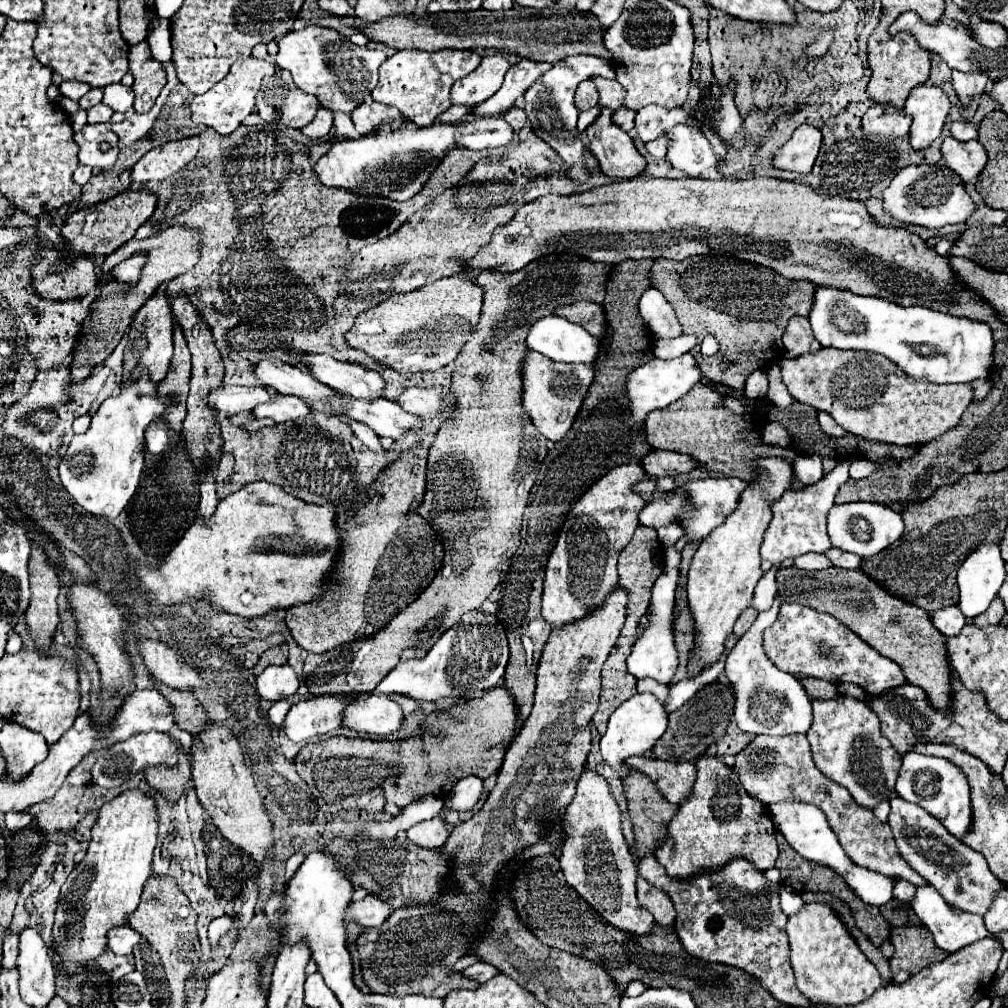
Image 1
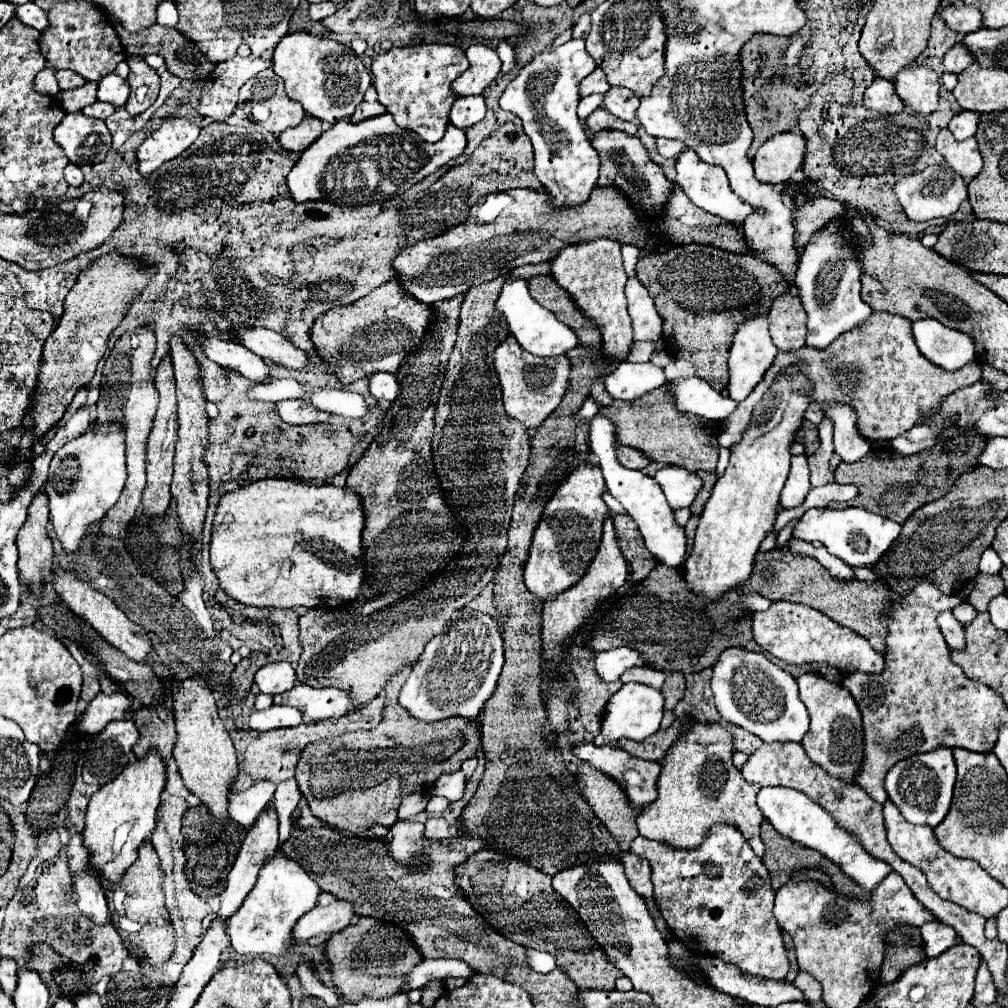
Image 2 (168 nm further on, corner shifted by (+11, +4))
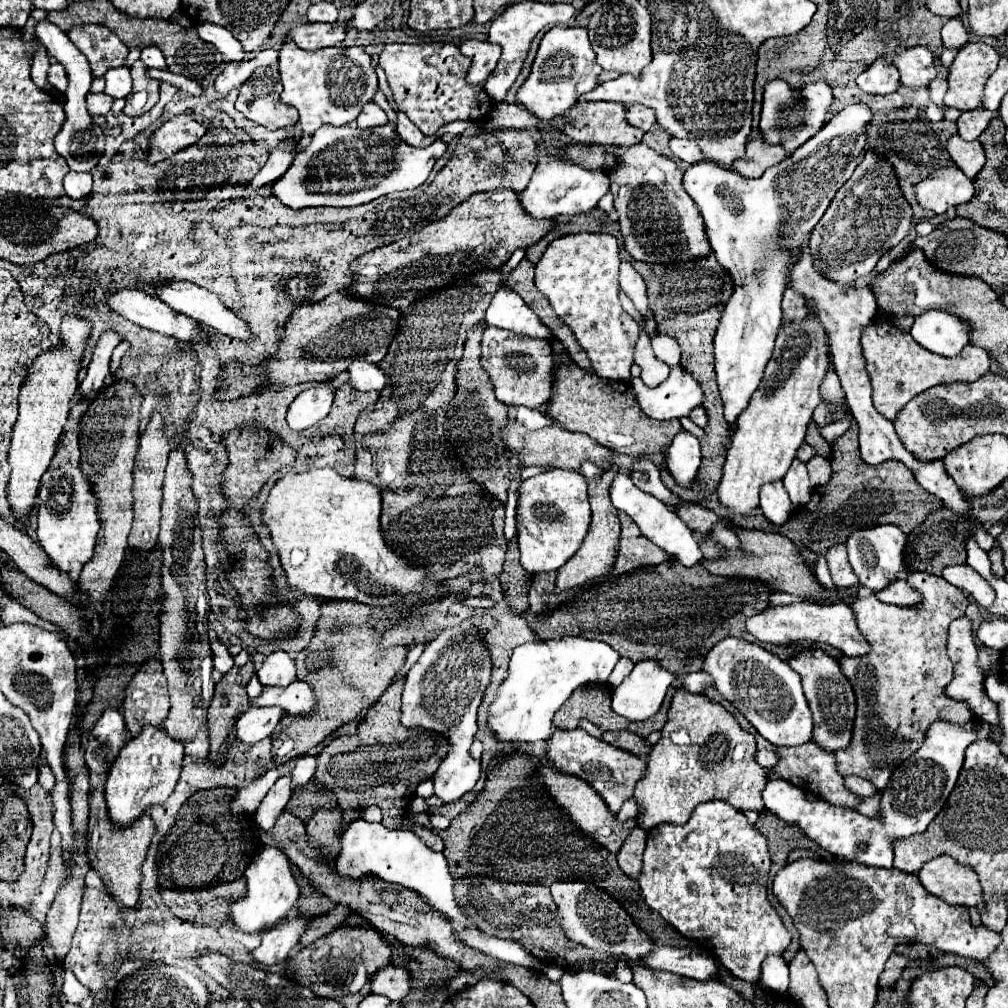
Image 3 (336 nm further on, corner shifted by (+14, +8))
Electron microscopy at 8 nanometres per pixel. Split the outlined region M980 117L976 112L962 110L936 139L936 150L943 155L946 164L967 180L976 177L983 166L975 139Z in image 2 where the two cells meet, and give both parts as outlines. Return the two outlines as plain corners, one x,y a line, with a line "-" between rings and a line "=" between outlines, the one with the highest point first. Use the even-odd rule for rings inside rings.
962,110
954,115
947,129
954,135
956,140
965,141
965,139
976,136
980,117
981,114
976,112
=
944,128
938,134
935,146
938,153
943,155
946,164
963,179
970,180
980,173
983,159
975,137
958,141
947,128

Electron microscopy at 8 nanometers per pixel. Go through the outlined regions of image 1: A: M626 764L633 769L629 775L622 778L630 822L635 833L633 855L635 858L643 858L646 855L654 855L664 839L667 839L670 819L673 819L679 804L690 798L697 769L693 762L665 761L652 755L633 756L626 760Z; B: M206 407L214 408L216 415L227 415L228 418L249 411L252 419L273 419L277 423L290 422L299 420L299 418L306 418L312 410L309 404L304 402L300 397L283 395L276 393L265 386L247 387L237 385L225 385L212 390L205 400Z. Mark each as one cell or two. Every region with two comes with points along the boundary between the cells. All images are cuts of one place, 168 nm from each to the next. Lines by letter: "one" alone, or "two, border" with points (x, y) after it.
A: two, border (633, 770), (642, 771), (668, 801), (678, 804)
B: two, border (277, 393), (260, 402), (250, 412)

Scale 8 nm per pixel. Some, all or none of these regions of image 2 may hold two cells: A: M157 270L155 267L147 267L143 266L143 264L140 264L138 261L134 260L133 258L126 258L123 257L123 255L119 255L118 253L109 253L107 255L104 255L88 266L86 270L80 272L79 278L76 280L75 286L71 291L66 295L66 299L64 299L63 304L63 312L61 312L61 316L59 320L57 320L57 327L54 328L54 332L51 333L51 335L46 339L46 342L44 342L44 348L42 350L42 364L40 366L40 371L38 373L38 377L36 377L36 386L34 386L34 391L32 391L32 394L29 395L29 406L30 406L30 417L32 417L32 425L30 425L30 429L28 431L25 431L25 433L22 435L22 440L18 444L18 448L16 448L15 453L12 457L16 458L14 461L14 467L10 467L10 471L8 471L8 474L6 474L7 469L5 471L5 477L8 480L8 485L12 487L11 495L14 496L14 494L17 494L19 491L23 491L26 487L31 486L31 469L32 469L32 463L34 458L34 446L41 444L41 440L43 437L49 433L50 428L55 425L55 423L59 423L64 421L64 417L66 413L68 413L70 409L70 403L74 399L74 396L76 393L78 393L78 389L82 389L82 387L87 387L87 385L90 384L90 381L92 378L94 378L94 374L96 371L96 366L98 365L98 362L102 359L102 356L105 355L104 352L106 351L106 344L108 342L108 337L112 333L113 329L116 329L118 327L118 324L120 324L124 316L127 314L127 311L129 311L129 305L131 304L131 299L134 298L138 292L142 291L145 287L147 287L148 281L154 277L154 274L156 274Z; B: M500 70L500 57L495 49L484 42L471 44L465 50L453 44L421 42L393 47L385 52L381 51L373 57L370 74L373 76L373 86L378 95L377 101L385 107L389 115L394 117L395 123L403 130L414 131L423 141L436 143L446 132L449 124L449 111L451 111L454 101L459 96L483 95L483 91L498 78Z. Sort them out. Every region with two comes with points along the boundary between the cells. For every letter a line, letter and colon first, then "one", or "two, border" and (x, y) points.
A: one
B: two, border (465, 50), (464, 53), (468, 66), (450, 86), (459, 95)

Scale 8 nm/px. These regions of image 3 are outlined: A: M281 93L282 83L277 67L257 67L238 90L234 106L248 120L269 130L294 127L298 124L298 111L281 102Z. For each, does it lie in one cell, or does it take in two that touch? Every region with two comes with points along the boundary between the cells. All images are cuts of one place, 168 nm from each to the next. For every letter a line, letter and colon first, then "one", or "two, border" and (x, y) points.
A: one

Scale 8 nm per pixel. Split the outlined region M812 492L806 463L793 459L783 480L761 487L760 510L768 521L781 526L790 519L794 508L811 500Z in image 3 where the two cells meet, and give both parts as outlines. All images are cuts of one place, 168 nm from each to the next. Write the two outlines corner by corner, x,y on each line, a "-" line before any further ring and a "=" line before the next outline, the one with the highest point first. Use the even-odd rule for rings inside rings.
798,458
791,462
786,476
783,476
782,483
789,494
793,508
803,507
811,500
814,488
810,485
806,463
=
782,480
761,487
760,510
775,525
781,526
790,519
794,508

